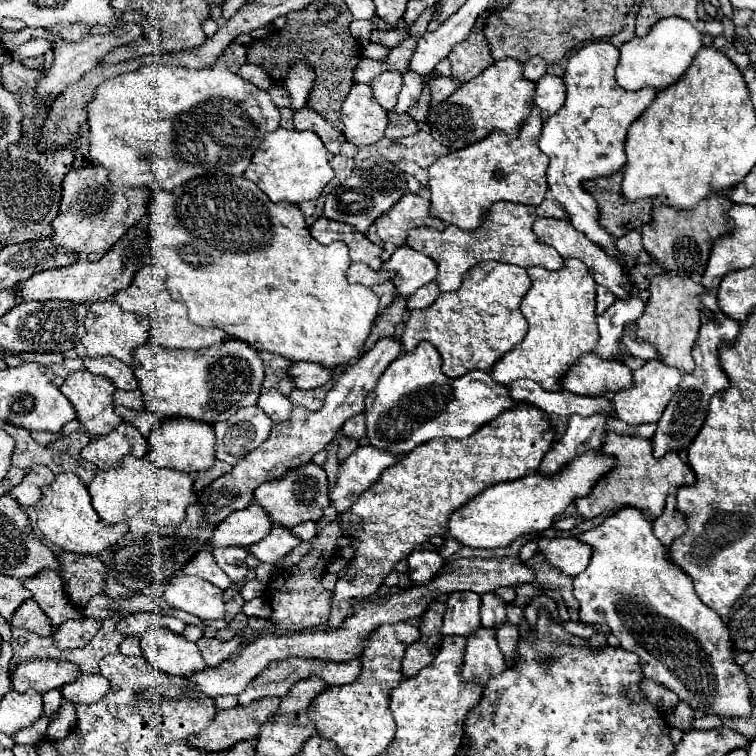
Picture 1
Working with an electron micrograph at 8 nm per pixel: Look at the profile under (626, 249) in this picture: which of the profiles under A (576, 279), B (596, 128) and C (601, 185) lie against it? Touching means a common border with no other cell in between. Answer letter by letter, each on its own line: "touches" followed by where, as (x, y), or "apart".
A: apart
B: touches (618, 251)
C: touches (627, 233)

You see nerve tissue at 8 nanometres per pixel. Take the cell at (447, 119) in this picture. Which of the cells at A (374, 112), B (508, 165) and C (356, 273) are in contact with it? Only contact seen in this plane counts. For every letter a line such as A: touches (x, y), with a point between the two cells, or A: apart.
A: apart
B: touches (498, 130)
C: apart

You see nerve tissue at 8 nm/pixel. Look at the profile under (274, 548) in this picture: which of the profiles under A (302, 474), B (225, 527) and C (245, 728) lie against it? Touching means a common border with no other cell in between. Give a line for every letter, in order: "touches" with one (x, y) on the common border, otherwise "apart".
A: touches (282, 525)
B: touches (260, 539)
C: apart

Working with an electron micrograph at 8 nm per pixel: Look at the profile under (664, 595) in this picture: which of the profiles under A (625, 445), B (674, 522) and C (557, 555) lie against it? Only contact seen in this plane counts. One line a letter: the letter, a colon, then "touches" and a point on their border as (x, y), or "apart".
A: touches (637, 509)
B: touches (657, 537)
C: touches (590, 557)

